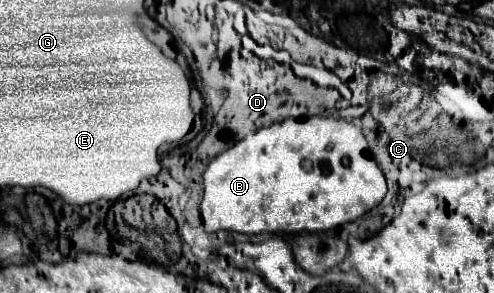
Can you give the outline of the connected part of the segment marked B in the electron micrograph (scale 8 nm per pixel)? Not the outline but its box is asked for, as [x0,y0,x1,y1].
[201,115,387,233]

